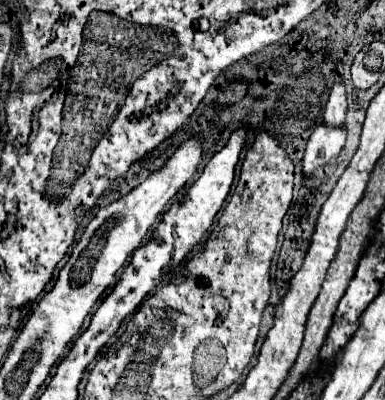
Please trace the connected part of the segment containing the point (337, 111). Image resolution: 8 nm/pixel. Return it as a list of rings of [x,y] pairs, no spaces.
[[[334,84],[330,98],[324,106],[324,124],[340,126],[344,124],[344,116],[346,116],[346,90],[344,84]]]

